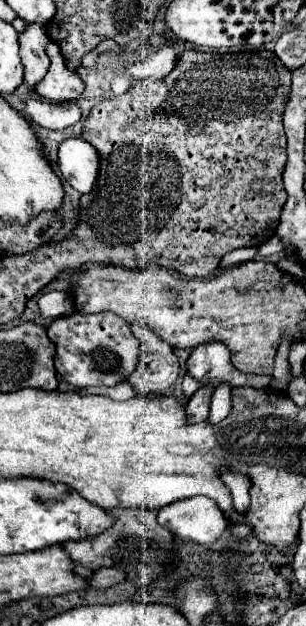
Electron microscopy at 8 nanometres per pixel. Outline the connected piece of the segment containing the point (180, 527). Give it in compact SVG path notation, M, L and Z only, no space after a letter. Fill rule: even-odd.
M191 497L165 505L157 513L157 523L183 541L213 545L227 529L227 519L209 497Z

